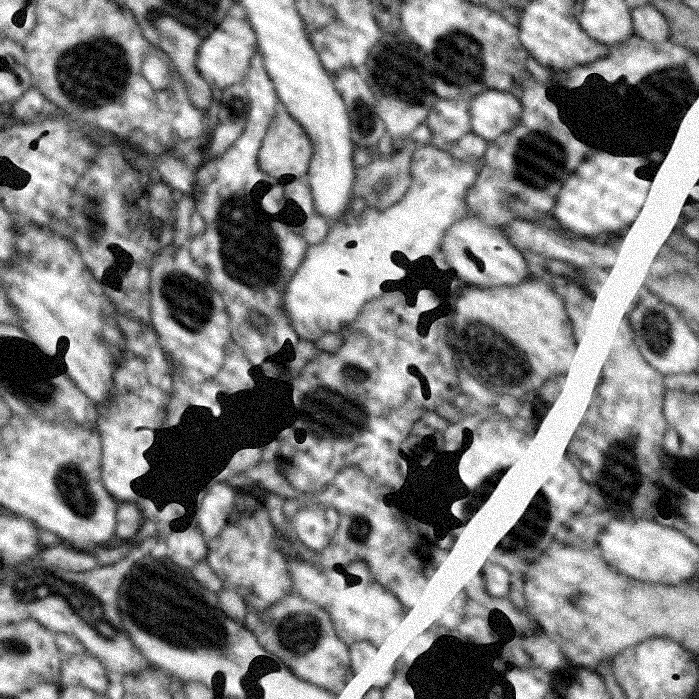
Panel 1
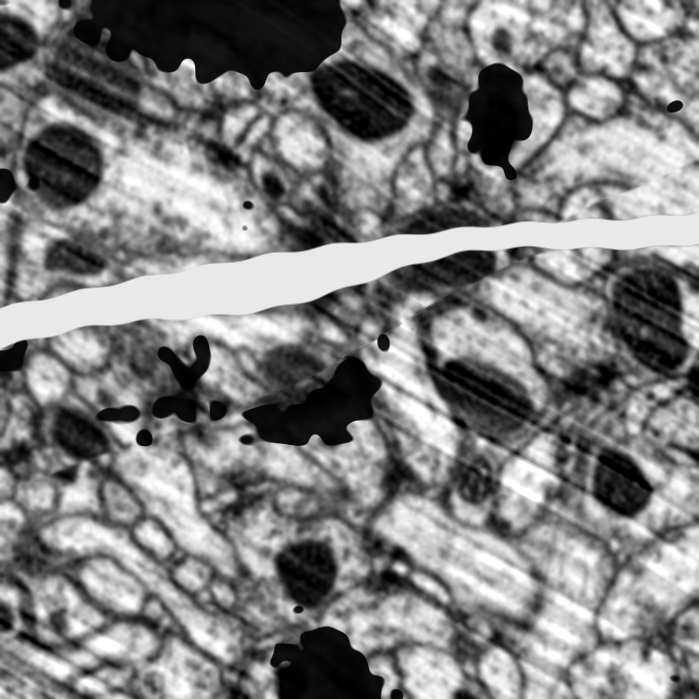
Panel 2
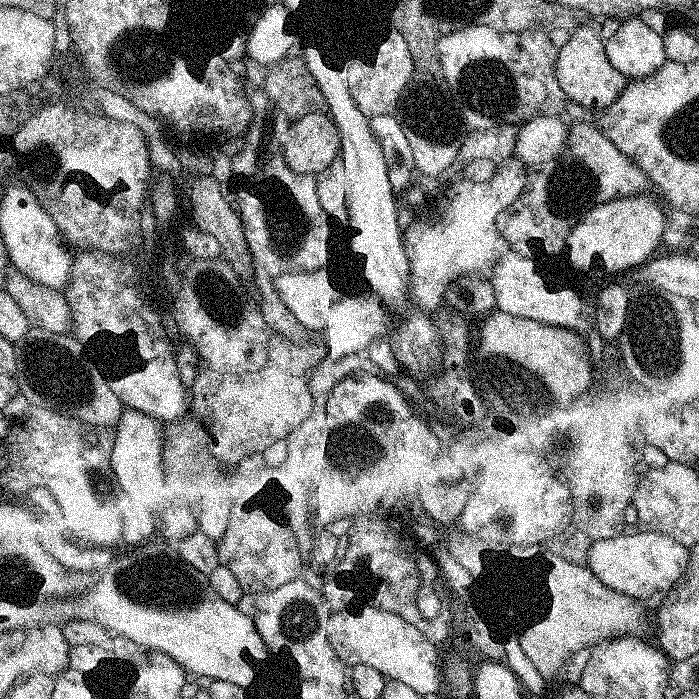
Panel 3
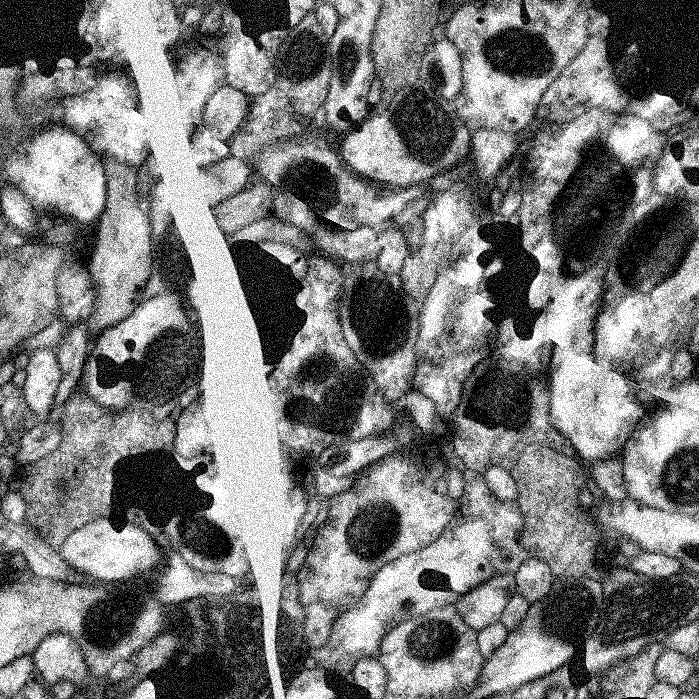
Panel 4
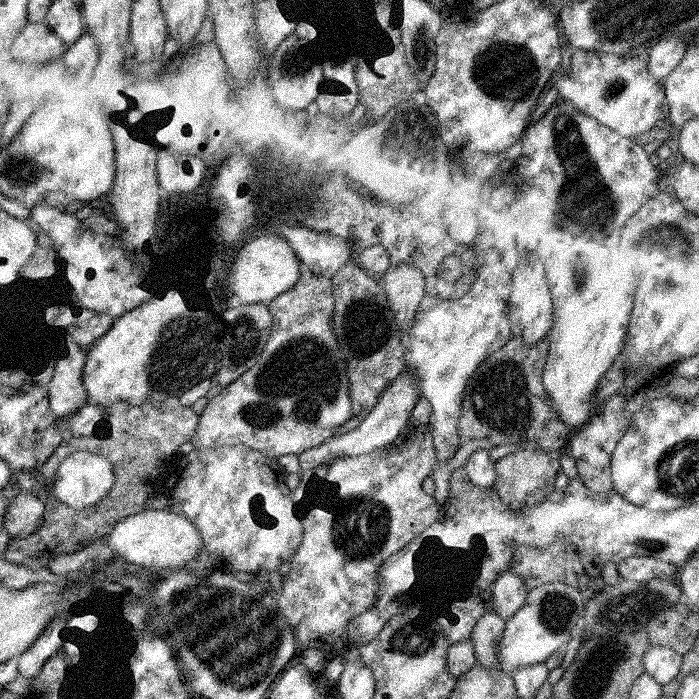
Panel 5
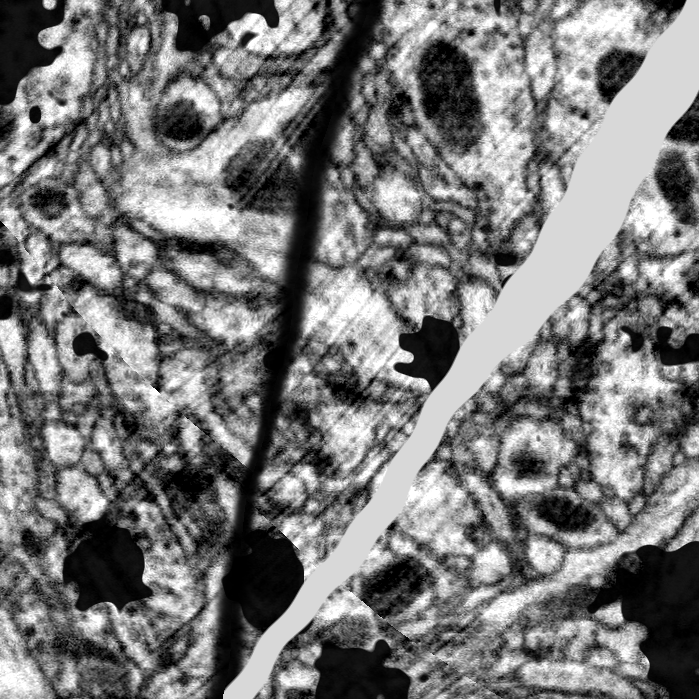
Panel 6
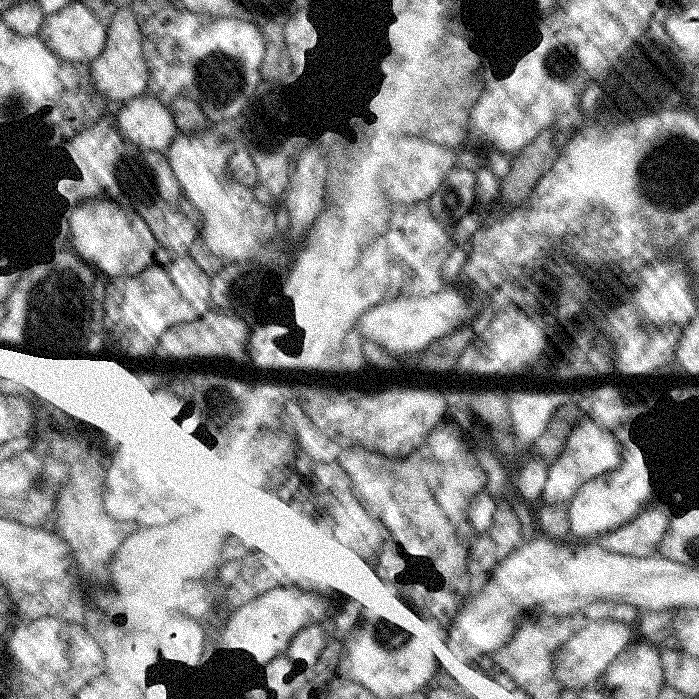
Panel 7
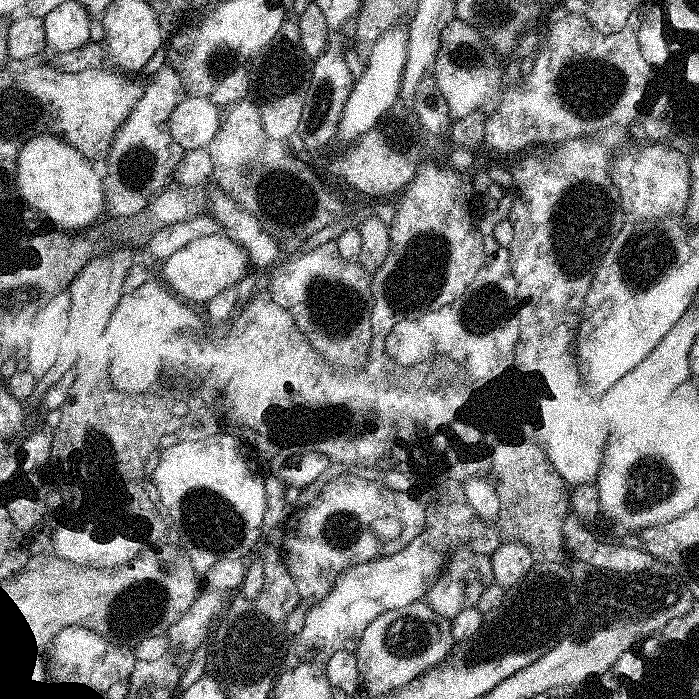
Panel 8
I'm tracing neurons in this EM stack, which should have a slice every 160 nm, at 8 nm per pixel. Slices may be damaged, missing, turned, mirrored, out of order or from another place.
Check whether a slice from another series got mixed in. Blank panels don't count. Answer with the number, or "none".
6

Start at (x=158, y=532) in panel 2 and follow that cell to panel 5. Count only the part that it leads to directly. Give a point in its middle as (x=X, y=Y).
(x=509, y=594)

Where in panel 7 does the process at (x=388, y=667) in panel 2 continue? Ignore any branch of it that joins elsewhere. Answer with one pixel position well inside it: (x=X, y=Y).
(x=307, y=646)

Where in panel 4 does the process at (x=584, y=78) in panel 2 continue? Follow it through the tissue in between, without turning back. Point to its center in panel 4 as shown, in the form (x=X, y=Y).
(x=226, y=112)

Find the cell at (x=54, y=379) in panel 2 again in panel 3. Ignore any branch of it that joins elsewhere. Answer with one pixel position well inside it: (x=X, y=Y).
(x=1, y=311)

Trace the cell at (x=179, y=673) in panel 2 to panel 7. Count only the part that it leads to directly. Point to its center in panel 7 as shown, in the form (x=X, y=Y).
(x=527, y=657)

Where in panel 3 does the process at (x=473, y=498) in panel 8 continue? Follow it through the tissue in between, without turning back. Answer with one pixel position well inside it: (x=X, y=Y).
(x=212, y=516)

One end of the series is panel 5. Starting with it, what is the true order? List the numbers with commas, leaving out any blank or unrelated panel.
5, 4, 8, 1, 3, 7, 2

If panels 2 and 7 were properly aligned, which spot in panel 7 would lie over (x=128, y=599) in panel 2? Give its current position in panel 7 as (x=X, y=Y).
(x=570, y=531)

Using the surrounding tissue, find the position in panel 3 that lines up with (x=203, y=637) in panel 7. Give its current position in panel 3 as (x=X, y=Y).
(x=476, y=665)

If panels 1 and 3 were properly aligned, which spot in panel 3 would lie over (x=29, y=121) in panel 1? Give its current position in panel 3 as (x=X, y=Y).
(x=57, y=110)

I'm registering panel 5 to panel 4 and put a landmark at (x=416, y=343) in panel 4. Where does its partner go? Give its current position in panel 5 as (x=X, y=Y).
(x=400, y=342)

